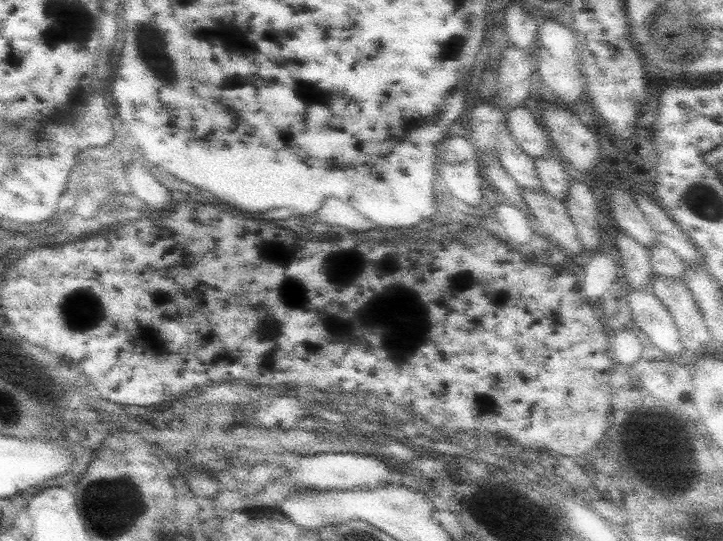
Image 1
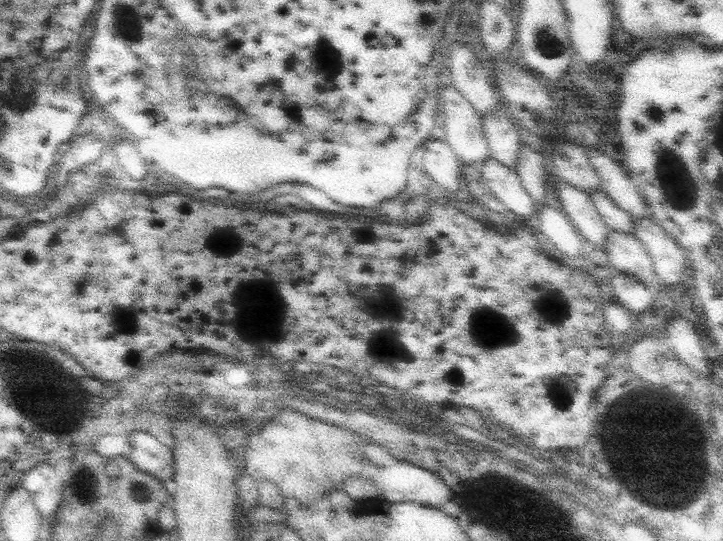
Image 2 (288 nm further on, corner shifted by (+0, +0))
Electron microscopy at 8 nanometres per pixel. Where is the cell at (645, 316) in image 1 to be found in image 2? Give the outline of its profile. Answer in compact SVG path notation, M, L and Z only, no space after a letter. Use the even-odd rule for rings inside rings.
M615 274L611 278L611 290L615 300L625 308L629 308L629 312L633 310L635 314L647 312L655 302L653 290L647 288L643 280L631 274Z

